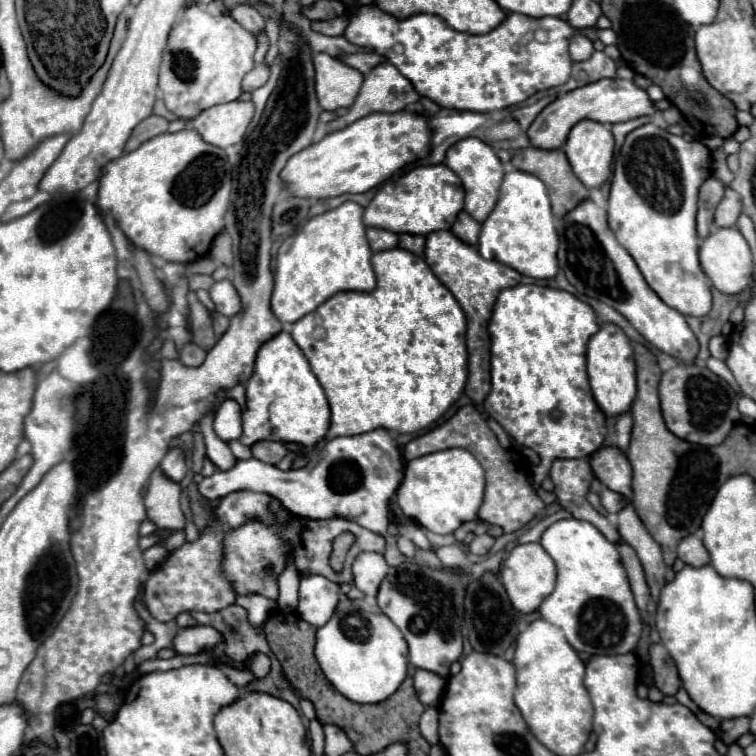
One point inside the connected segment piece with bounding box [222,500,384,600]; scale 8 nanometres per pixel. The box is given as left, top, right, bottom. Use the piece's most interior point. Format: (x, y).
(252, 547)

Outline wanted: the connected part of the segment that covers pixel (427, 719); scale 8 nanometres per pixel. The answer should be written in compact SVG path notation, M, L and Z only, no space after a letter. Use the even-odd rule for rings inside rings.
M428 706L420 716L420 734L430 744L438 744L438 710L434 706Z

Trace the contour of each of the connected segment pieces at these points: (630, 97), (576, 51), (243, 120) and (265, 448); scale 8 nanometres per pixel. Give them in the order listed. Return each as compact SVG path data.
M604 78L600 82L592 82L588 86L576 88L572 92L556 98L552 104L548 104L538 114L534 124L528 128L528 136L534 146L552 150L552 148L560 148L566 142L568 130L584 118L590 118L590 120L596 120L602 124L606 124L606 122L616 124L616 122L628 122L628 120L640 118L640 116L652 116L656 112L658 110L644 88L640 88L634 82L628 82L624 78Z
M574 34L570 40L570 56L572 60L588 60L590 54L594 52L592 40L584 34Z
M228 102L200 112L190 126L204 138L204 142L220 148L238 144L254 116L252 102Z
M260 440L252 446L252 456L266 464L278 464L286 454L288 454L288 448L274 440Z

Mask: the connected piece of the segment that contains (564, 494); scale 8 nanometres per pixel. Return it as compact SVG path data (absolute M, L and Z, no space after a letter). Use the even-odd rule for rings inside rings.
M556 460L550 468L550 478L556 486L554 494L562 508L570 510L574 518L594 524L612 544L620 542L618 530L612 528L608 518L596 512L586 500L592 482L592 470L588 460Z

